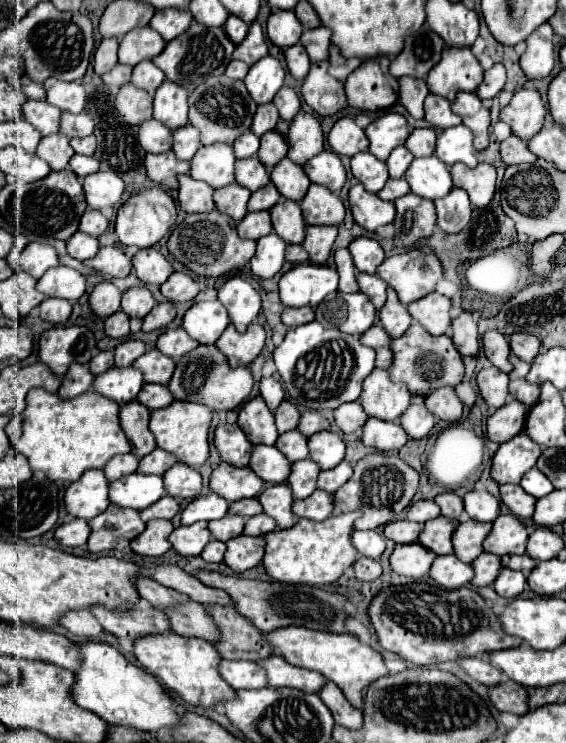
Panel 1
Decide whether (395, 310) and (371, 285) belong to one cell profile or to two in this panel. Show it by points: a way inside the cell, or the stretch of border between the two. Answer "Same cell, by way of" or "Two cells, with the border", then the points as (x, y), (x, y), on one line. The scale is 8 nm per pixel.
Two cells, with the border (378, 312), (384, 307), (384, 304), (386, 303), (387, 287)

